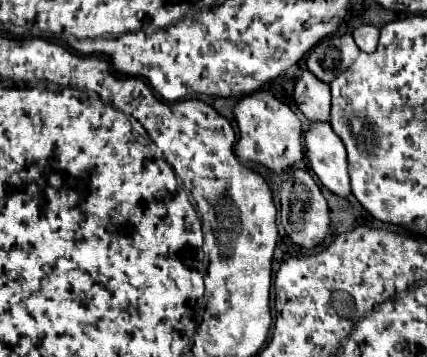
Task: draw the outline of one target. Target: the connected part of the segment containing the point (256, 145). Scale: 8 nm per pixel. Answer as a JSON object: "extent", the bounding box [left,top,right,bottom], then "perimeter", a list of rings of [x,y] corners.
{"extent":[234,90,304,172],"perimeter":[[[258,90],[254,94],[242,96],[234,106],[234,116],[240,130],[240,140],[236,144],[236,156],[242,162],[254,160],[268,166],[274,172],[292,168],[304,158],[302,150],[302,124],[288,104],[280,102],[272,92]]]}

